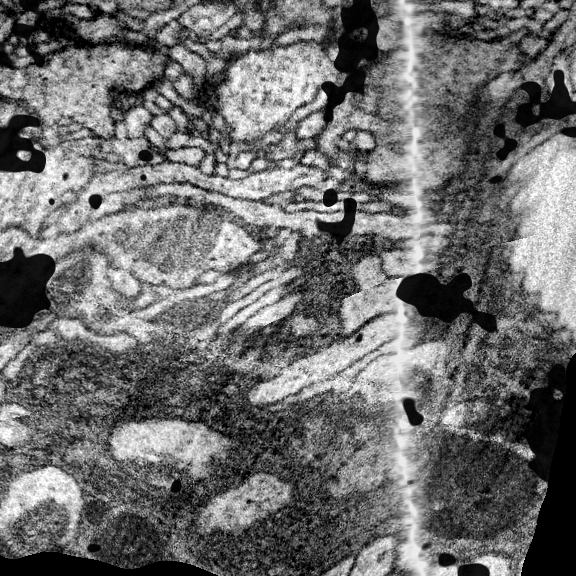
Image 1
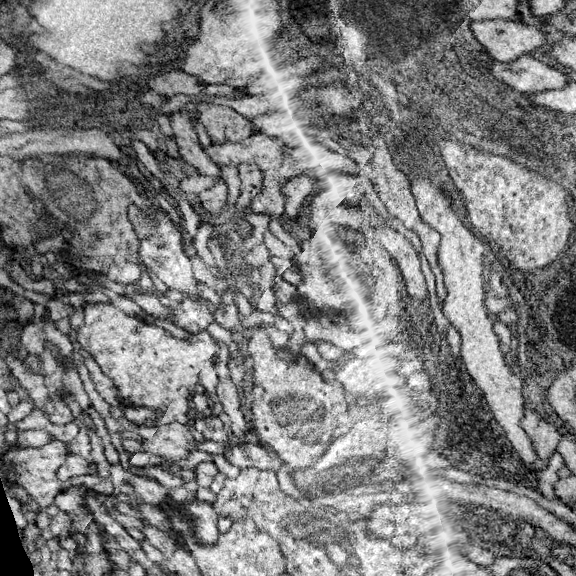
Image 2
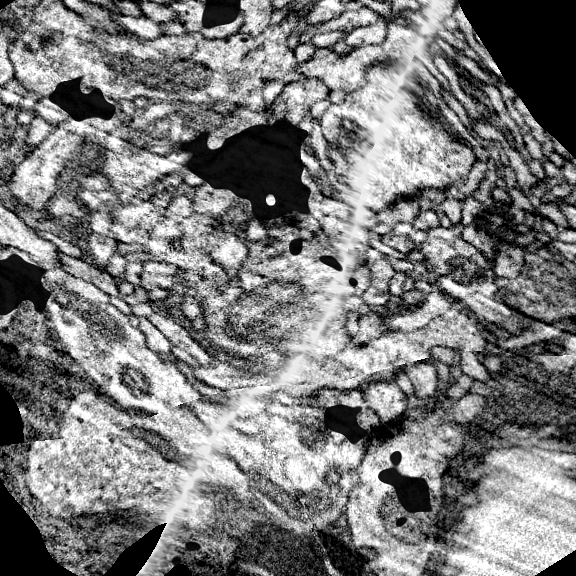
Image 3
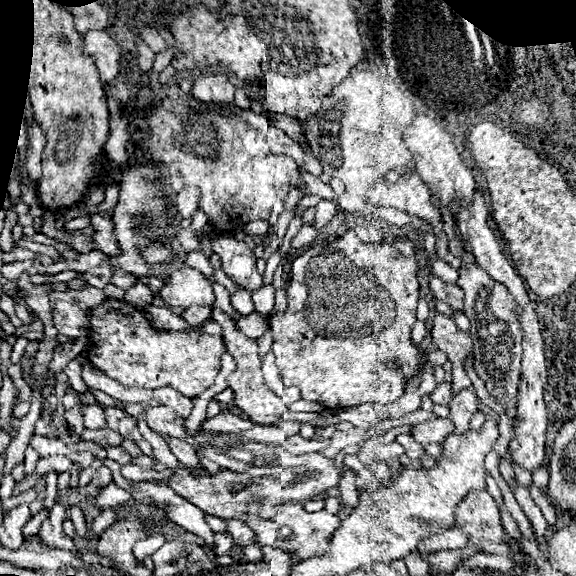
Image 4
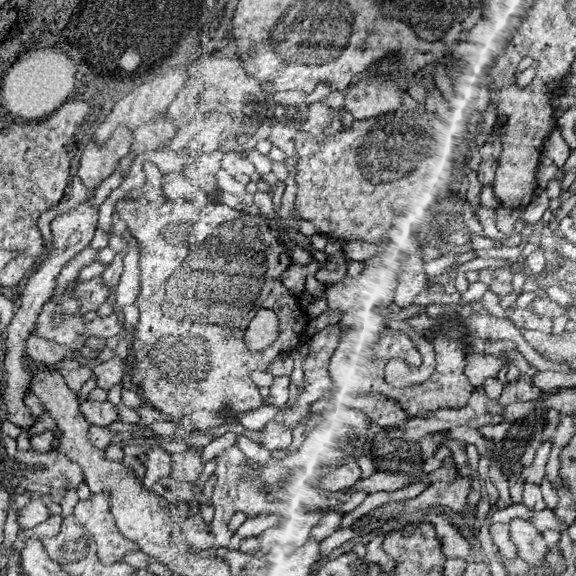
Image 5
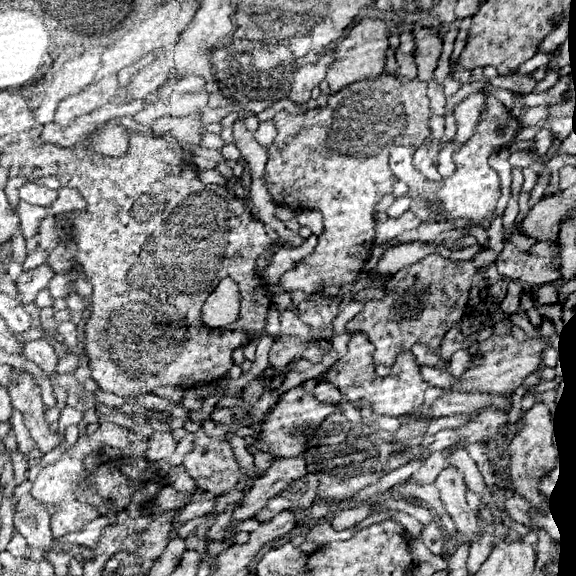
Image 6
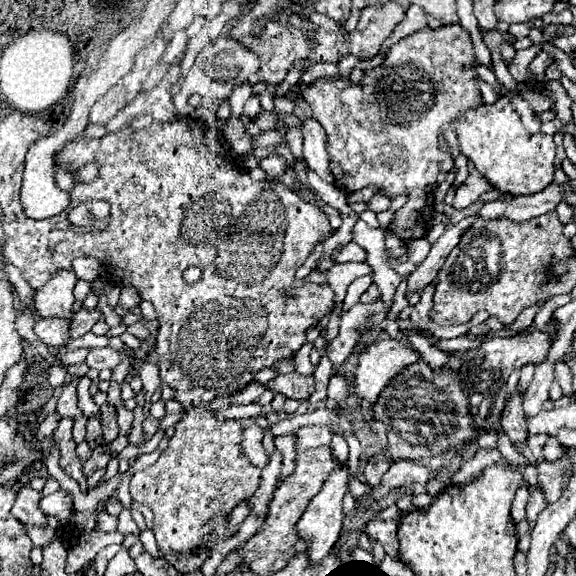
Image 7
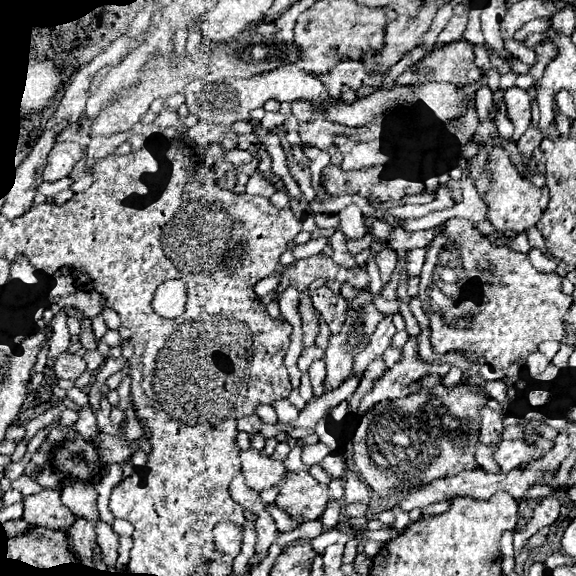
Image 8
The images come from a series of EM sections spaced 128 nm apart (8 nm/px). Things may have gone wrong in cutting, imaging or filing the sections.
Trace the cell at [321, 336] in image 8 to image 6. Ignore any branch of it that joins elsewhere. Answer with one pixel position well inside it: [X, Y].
[338, 164]

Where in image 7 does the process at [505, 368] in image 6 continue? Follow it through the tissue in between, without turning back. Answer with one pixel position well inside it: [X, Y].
[467, 398]

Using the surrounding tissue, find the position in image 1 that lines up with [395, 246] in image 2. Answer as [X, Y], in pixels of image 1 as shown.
[281, 395]

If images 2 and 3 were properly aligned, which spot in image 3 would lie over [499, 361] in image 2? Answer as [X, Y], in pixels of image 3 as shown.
[78, 296]

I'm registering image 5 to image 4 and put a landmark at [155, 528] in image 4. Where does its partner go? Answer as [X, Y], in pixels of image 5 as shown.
[385, 548]

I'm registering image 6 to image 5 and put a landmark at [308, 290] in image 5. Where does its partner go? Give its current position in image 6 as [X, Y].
[272, 269]

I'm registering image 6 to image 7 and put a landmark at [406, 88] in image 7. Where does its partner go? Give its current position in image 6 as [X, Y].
[368, 114]

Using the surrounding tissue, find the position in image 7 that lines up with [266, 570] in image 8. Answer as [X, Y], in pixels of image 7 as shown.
[286, 537]

